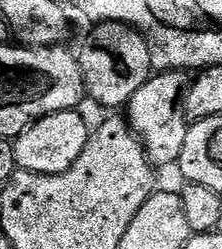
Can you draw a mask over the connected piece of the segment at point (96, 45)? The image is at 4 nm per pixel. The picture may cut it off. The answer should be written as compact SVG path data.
M101 22L92 25L90 29L87 39L77 49L86 93L99 106L126 107L128 100L153 75L147 41L138 30L124 22Z

